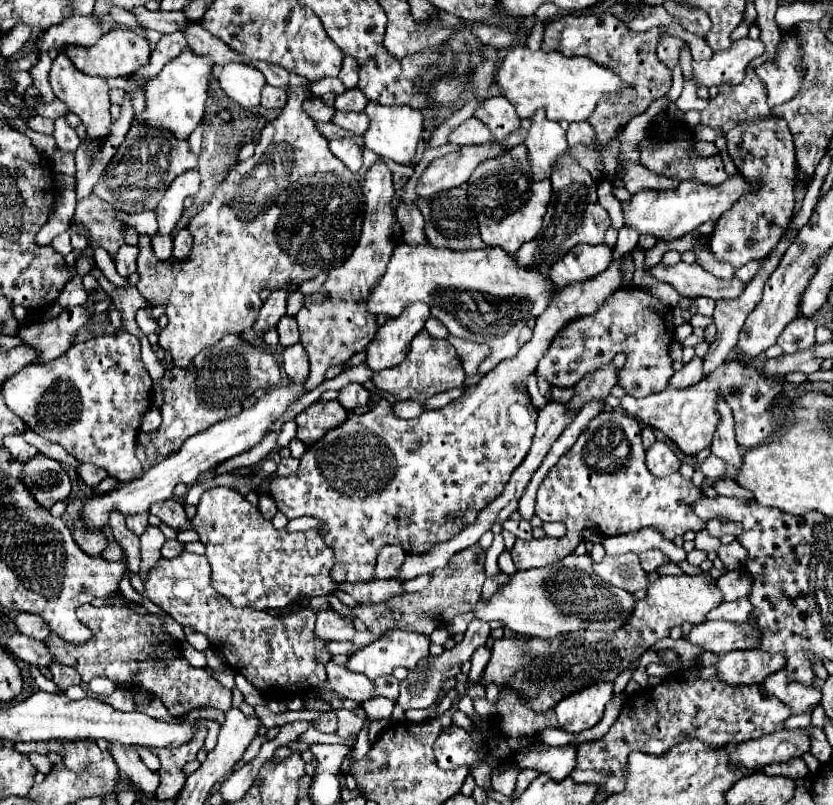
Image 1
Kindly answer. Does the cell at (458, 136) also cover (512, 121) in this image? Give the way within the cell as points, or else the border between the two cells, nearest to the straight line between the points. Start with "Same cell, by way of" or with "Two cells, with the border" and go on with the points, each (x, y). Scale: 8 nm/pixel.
Two cells, with the border (474, 116), (477, 119), (480, 119), (489, 128), (489, 131), (491, 132), (491, 135), (493, 136), (494, 140)

